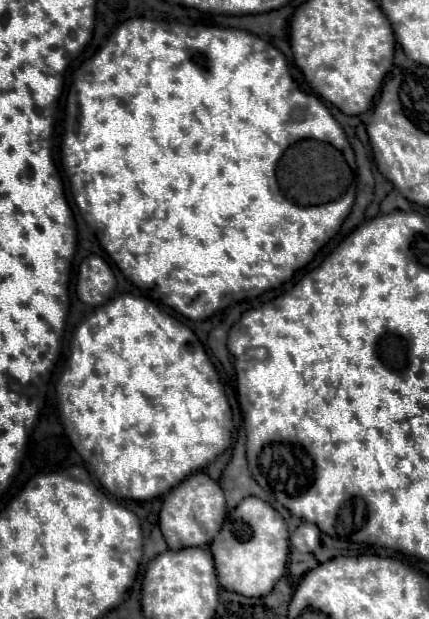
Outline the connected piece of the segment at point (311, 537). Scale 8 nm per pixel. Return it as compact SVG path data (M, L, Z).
M303 522L291 535L290 546L301 552L312 552L320 545L320 530L317 526Z

